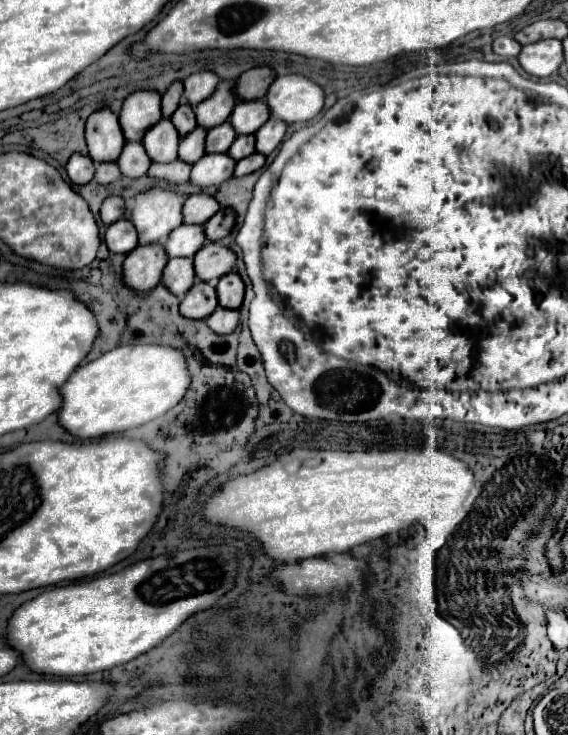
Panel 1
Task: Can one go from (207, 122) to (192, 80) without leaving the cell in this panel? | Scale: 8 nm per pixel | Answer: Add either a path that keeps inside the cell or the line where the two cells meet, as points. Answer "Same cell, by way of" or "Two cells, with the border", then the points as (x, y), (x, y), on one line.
Two cells, with the border (194, 108), (198, 104), (201, 104), (201, 101), (208, 99), (215, 92), (215, 89), (217, 89), (221, 81)

